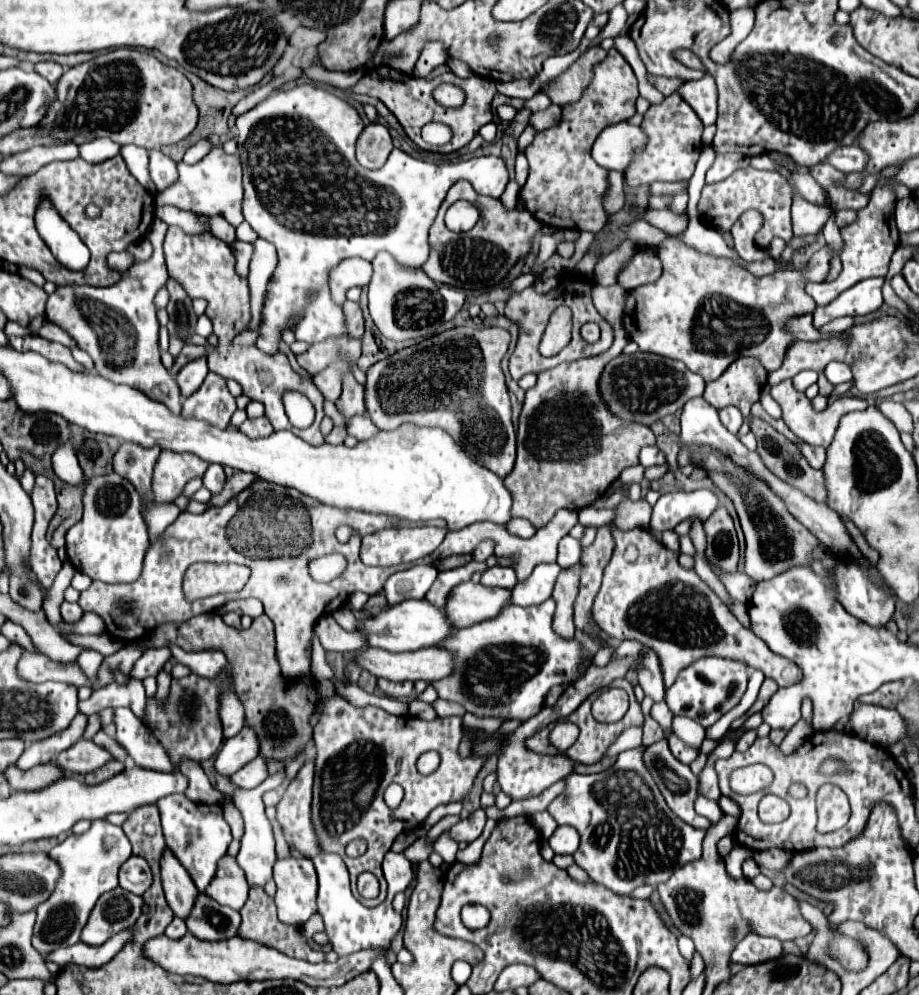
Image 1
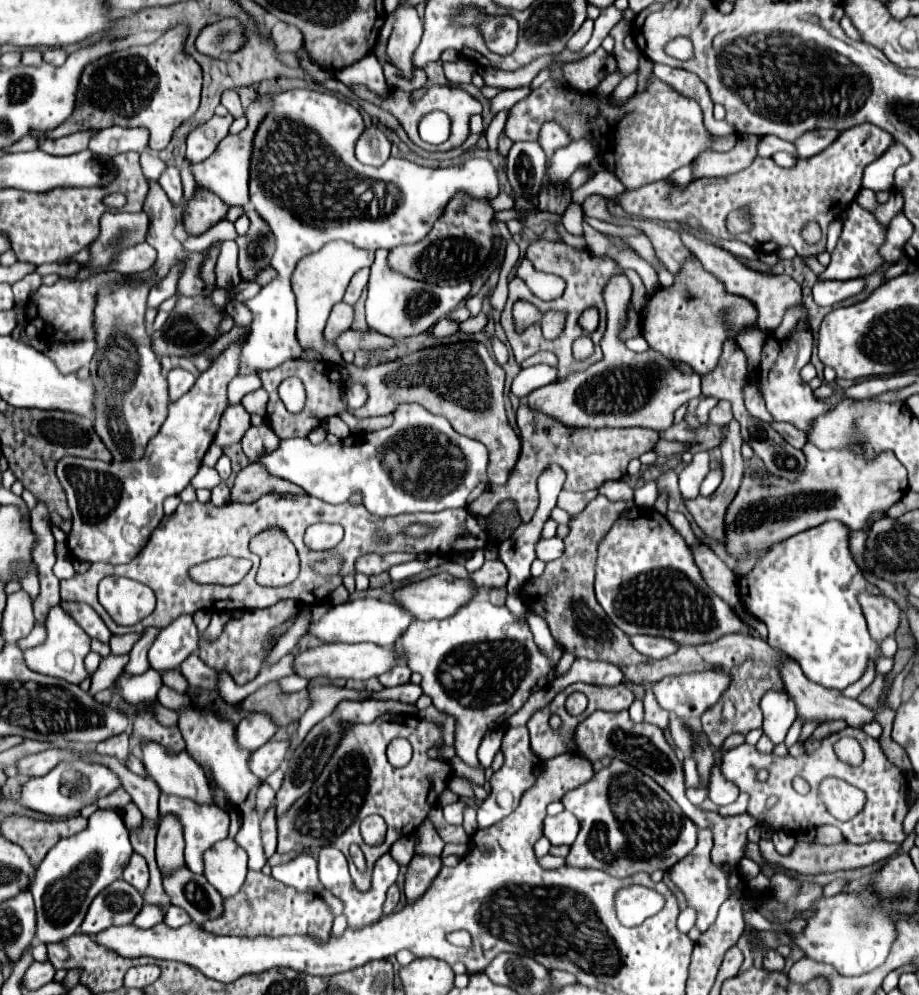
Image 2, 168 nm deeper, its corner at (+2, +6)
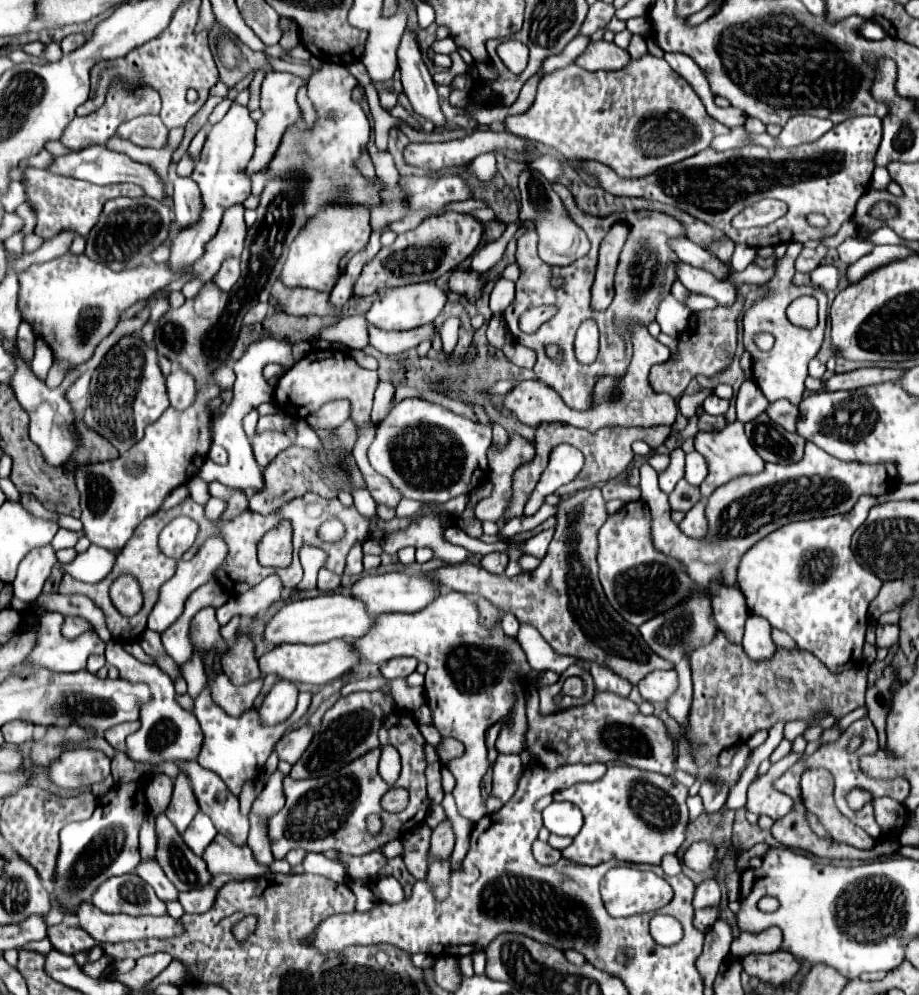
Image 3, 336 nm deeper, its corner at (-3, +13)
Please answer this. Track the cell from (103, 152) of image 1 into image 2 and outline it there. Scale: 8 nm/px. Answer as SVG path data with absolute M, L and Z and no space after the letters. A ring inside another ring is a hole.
M111 126L99 130L89 140L89 150L101 158L115 156L119 152L143 152L147 148L149 132L145 128L121 128Z

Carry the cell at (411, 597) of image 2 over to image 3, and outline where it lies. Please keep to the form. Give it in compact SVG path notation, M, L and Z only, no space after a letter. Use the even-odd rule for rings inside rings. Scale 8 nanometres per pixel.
M384 573L384 575L366 575L358 579L350 587L352 597L360 597L368 605L368 613L382 615L382 613L414 613L424 609L432 599L438 597L440 585L424 575L404 575L404 573Z

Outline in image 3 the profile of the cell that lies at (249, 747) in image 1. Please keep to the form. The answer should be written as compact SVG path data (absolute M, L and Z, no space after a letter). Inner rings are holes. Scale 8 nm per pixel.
M276 681L264 703L260 705L258 713L266 725L276 725L284 721L286 717L292 715L296 709L296 699L298 699L298 687L288 681Z

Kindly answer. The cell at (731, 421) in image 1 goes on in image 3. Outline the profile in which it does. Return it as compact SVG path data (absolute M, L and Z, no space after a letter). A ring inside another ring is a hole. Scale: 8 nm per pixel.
M714 393L704 399L704 411L710 415L724 415L728 411L728 401L716 397Z

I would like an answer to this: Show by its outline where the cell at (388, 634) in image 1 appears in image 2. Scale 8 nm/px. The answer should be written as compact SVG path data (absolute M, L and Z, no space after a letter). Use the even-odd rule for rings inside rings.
M361 598L361 600L349 600L345 604L333 606L319 624L309 626L309 634L317 636L323 642L373 642L379 646L393 646L403 632L407 632L409 624L415 622L415 618L397 602L383 602L375 598Z

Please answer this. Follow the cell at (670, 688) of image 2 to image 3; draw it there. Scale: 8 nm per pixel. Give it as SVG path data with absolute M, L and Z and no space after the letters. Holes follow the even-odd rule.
M674 669L652 671L646 677L642 677L638 683L638 691L640 691L642 699L646 699L650 703L668 701L668 697L676 691L676 687L678 687L678 677L676 677Z

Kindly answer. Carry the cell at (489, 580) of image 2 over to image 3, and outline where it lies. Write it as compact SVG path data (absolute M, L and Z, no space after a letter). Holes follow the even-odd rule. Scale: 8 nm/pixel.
M488 553L482 557L480 565L490 571L490 573L496 573L496 575L502 575L506 565L508 565L508 555L506 553Z

